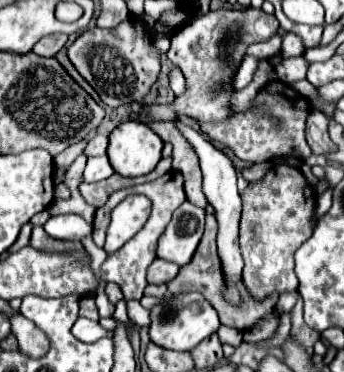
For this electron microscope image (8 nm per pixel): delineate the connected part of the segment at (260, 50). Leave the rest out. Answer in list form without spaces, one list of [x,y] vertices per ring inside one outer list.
[[[274,35],[274,37],[268,39],[268,41],[250,45],[248,55],[254,55],[254,57],[258,57],[258,59],[268,59],[268,57],[276,55],[278,51],[280,51],[280,35]]]

